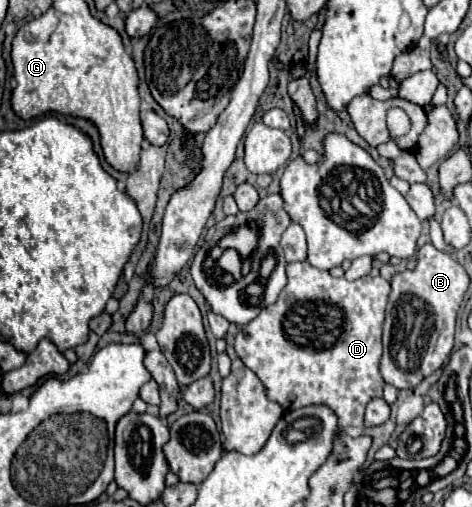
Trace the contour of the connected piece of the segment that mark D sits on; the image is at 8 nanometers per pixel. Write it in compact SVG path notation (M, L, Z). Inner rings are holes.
M292 262L286 266L286 274L288 274L288 284L284 286L284 290L280 292L278 300L272 306L266 306L250 324L246 324L238 334L236 334L236 354L238 358L262 380L264 388L266 388L266 396L274 402L278 402L284 410L298 410L302 406L318 406L318 404L326 404L340 422L340 428L348 428L348 426L364 426L364 408L372 398L380 398L382 396L382 386L384 380L378 372L378 364L380 364L380 356L382 356L382 322L384 322L384 308L386 308L386 298L390 294L390 284L376 276L376 278L358 278L354 282L348 282L346 278L332 278L326 270L314 268L308 262Z

